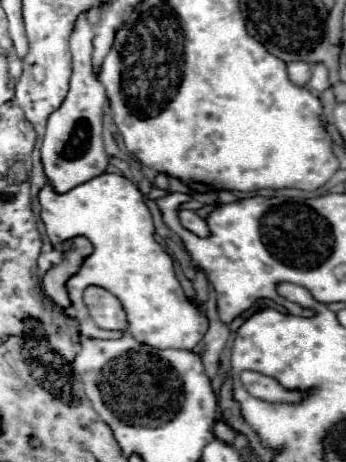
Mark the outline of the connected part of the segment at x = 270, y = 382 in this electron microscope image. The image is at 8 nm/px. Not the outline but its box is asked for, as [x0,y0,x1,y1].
[241,371,301,403]

